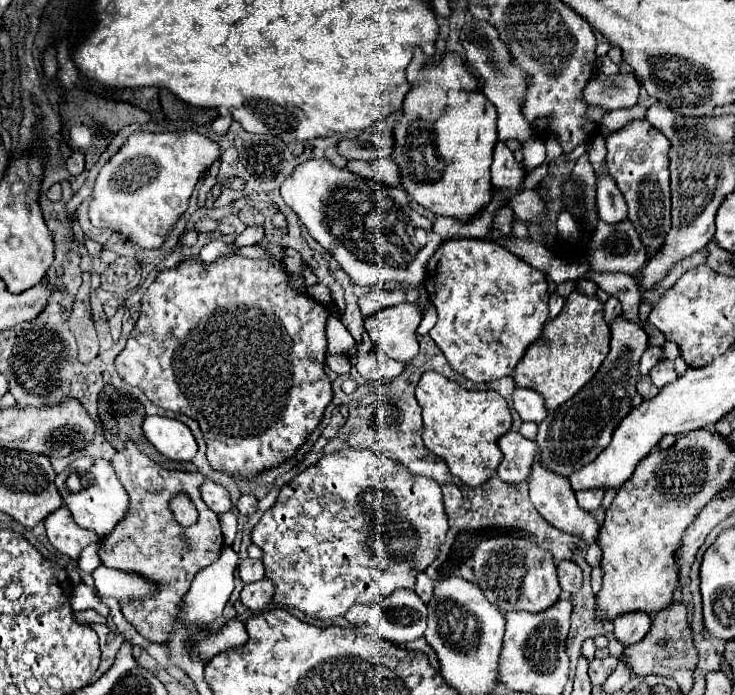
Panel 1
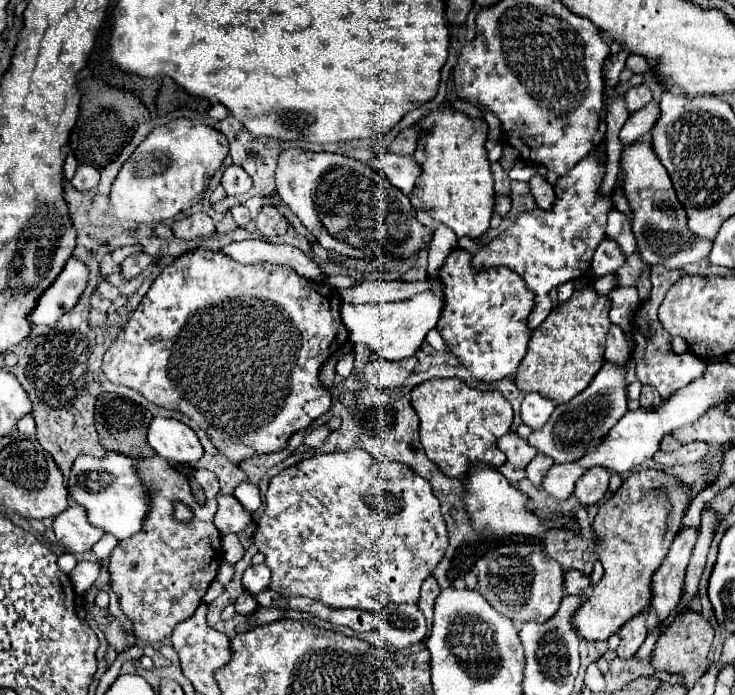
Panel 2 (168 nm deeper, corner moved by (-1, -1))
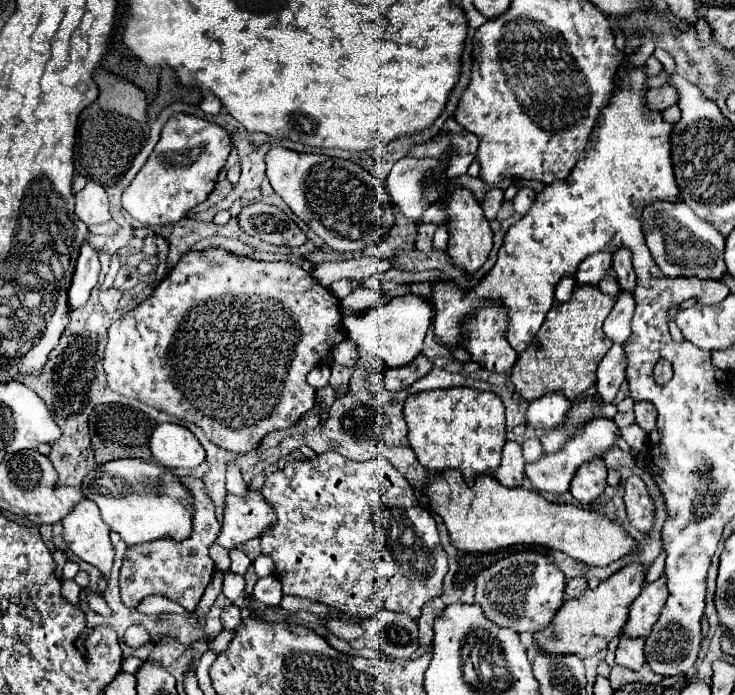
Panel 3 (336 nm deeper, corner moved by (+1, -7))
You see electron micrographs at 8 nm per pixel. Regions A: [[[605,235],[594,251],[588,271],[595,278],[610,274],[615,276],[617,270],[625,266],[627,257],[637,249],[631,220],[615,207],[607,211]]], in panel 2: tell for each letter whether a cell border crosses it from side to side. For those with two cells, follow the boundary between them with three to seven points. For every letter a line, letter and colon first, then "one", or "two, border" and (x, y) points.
A: two, border (605, 236), (613, 238), (626, 257)

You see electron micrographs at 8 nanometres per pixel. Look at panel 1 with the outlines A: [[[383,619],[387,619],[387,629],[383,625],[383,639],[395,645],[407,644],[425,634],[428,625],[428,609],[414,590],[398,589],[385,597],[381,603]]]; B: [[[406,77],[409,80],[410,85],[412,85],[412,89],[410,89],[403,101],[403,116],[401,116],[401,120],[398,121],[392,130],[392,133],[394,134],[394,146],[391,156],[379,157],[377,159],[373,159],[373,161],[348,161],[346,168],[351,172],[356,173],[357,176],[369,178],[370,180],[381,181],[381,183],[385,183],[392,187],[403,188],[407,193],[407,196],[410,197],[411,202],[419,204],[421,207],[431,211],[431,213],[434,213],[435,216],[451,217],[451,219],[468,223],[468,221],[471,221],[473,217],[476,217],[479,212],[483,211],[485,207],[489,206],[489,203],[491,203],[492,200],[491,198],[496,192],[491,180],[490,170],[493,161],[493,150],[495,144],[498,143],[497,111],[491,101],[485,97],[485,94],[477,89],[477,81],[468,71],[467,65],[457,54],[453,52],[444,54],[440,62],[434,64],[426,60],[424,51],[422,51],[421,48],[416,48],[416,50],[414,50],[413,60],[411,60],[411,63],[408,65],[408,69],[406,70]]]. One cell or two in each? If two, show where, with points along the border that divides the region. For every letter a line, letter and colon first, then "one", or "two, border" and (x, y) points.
A: one
B: two, border (390, 157), (399, 169), (402, 187)

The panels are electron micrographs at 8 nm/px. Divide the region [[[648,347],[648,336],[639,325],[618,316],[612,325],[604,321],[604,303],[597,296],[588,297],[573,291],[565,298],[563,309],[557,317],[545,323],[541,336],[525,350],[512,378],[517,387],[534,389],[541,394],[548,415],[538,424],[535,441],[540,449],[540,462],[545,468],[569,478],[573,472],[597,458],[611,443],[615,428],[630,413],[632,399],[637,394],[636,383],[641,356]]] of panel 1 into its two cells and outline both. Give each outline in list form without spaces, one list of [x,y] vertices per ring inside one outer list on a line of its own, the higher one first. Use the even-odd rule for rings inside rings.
[[[575,290],[569,297],[565,298],[563,309],[561,309],[559,315],[545,323],[541,336],[525,350],[523,358],[519,360],[514,369],[512,378],[517,387],[534,389],[534,391],[541,394],[546,411],[553,412],[554,409],[557,409],[557,407],[569,401],[573,395],[576,395],[598,372],[601,363],[609,354],[610,339],[610,326],[604,321],[604,303],[597,296],[588,297]]]
[[[618,316],[615,321],[612,321],[610,332],[609,354],[601,363],[598,372],[569,401],[554,409],[553,412],[548,411],[543,422],[538,424],[538,433],[534,440],[540,449],[539,460],[545,468],[558,473],[562,477],[569,478],[571,473],[577,472],[578,469],[585,467],[588,463],[592,463],[601,454],[601,451],[609,446],[615,428],[630,413],[632,399],[637,394],[636,383],[640,379],[639,363],[641,356],[648,347],[647,333],[639,325],[625,320],[622,316]]]

